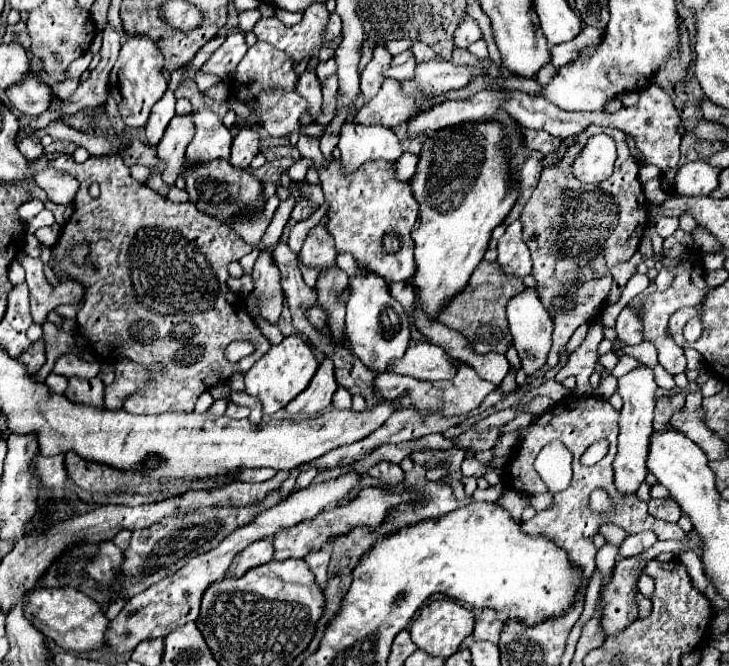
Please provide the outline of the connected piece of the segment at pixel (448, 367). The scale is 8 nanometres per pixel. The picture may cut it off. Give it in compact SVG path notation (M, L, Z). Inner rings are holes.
M422 341L410 343L404 357L400 357L400 361L392 361L388 371L422 381L434 381L454 377L454 373L458 373L458 365L460 361L454 359L444 347L432 341Z

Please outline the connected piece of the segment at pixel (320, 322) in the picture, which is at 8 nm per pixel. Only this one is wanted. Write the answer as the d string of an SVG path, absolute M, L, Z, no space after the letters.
M320 305L312 307L312 309L306 313L306 317L308 317L308 319L310 319L310 323L312 323L312 325L316 325L318 329L322 329L322 327L328 323L328 317L326 317L326 313L322 311L322 307L320 307Z

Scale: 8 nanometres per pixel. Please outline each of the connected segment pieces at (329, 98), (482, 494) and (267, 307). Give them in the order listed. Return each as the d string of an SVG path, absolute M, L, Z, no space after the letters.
M331 75L322 82L322 95L323 106L322 111L325 113L329 110L334 111L336 109L336 93L338 90L338 78L337 75Z
M501 481L500 484L496 486L490 486L488 489L484 489L484 491L480 491L480 489L476 489L474 491L474 495L472 495L472 501L488 501L488 502L497 502L497 500L500 498L500 496L503 493L503 486L504 491L507 489L507 485L505 484L505 481Z
M260 249L260 255L254 263L254 291L250 299L258 301L258 307L254 309L254 317L264 317L270 323L276 323L282 311L284 293L280 287L280 271L274 265L272 251Z

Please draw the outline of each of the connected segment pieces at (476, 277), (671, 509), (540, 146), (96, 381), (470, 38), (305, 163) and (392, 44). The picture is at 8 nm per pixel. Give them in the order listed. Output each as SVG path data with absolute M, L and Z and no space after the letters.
M482 259L478 263L478 267L474 269L468 285L444 305L444 309L436 315L436 321L462 333L466 337L468 345L476 353L490 353L490 351L506 353L506 347L512 341L512 337L510 337L504 309L506 309L508 299L514 297L516 293L520 293L522 289L524 289L524 283L520 285L520 279L506 277L506 273L502 273L502 269L498 269L498 263L490 263L490 261Z
M650 499L648 501L648 513L652 517L658 517L658 519L664 519L664 521L670 521L670 523L676 523L682 515L678 503L670 503L670 501L664 501L664 499Z
M526 129L526 147L542 151L542 153L552 153L558 149L560 139L552 137L550 133L542 133L542 131L534 131L534 129Z
M72 377L64 395L72 403L80 403L80 405L90 405L90 407L100 407L102 409L104 407L102 393L104 393L104 383L102 383L100 377L92 377L92 379Z
M466 17L466 19L458 25L458 29L456 29L456 33L454 33L454 45L460 47L460 49L466 49L470 43L474 43L474 41L478 41L478 39L482 39L480 27L476 25L474 19Z
M300 159L298 163L294 163L294 165L290 167L290 171L288 171L290 179L292 179L292 181L302 181L310 165L312 165L312 161L310 161L310 159Z
M410 39L391 40L387 42L385 47L393 56L396 56L412 47Z

